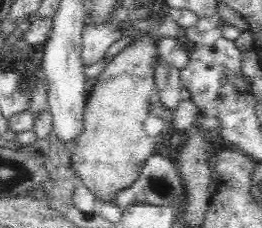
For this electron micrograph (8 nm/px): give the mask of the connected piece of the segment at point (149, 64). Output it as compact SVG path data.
M142 34L141 37L138 37L135 41L129 43L126 47L124 47L121 51L119 51L110 61L105 65L103 71L98 76L97 82L95 86L92 88L92 91L88 93L86 96L87 100L85 101L84 108L84 125L82 135L77 139L77 142L74 142L70 147L72 152L72 170L78 174L78 180L82 184L84 184L89 191L94 193L95 197L97 197L102 201L110 201L112 199L112 195L114 193L118 193L118 191L122 191L122 189L126 189L130 187L130 185L134 184L134 181L139 179L142 165L144 165L144 161L148 159L151 155L154 155L162 150L165 150L167 147L167 139L170 133L173 131L171 122L171 111L166 109L162 102L159 100L159 95L155 86L155 77L154 77L154 68L155 65L159 61L159 51L158 51L158 40L154 38L154 36L148 36L148 34Z

